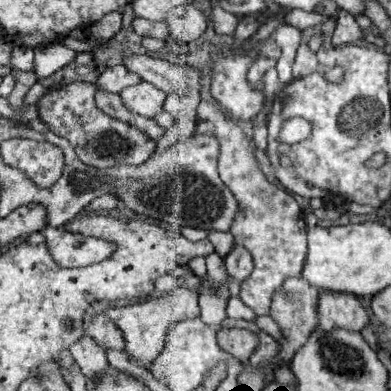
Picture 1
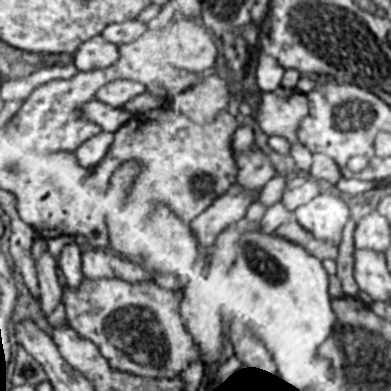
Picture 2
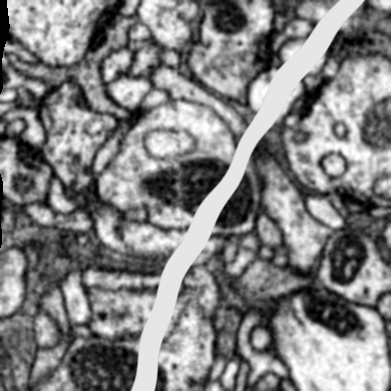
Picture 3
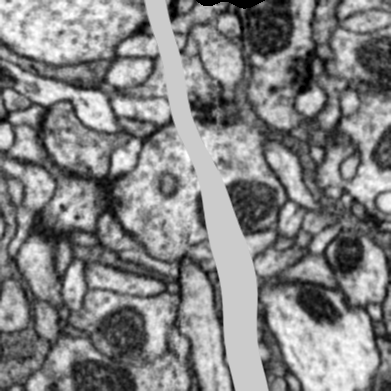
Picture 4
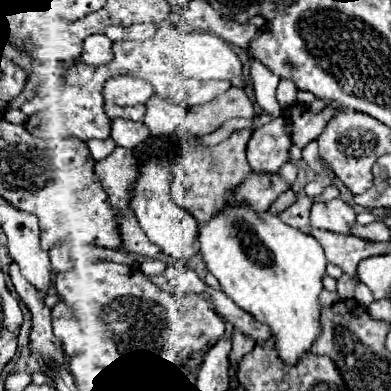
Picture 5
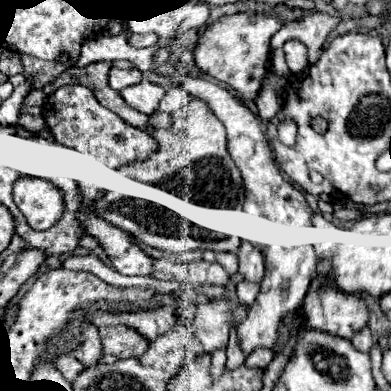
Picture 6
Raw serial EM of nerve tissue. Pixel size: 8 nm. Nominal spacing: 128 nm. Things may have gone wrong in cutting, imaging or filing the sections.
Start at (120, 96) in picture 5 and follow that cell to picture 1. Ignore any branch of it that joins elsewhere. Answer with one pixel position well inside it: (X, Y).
(146, 99)

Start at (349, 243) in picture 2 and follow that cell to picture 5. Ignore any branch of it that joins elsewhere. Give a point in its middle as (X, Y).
(347, 286)

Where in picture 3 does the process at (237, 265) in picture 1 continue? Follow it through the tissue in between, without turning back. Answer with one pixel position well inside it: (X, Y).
(267, 231)

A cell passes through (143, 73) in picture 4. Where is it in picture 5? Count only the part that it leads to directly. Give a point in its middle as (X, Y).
(99, 49)

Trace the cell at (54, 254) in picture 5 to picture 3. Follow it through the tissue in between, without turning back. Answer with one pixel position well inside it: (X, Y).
(77, 301)

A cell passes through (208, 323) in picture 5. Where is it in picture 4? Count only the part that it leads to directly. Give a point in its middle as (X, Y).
(132, 330)

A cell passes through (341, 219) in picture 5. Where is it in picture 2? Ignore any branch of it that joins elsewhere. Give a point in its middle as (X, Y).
(326, 216)

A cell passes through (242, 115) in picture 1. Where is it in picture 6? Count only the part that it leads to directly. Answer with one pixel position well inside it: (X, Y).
(234, 47)

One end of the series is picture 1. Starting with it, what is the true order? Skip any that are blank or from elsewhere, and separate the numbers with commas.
1, 6, 3, 4, 2, 5

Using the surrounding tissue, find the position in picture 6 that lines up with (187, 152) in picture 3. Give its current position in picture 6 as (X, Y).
(196, 147)

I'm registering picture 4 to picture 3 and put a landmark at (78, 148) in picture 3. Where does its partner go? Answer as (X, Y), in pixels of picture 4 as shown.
(96, 159)

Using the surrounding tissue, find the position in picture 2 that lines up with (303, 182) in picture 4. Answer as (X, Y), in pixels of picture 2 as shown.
(256, 159)

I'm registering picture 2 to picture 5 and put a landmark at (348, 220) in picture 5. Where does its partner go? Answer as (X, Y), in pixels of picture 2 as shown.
(337, 207)

